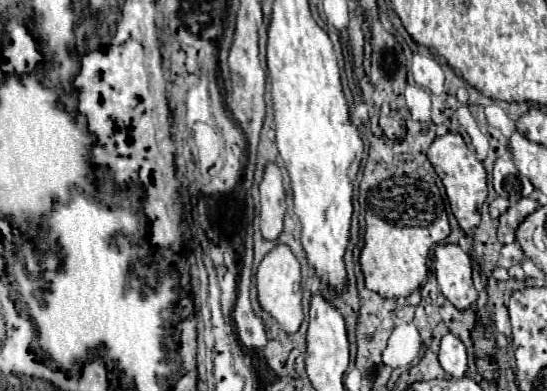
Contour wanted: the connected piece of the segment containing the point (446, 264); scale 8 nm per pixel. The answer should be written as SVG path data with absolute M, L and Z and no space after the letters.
M439 244L435 248L435 270L441 294L457 308L471 308L479 292L473 284L473 262L455 244Z

